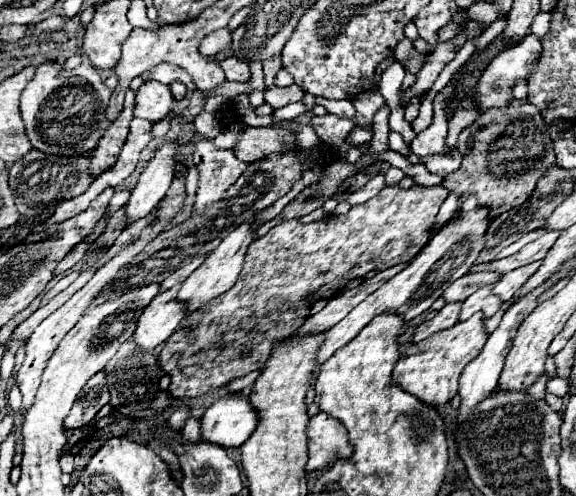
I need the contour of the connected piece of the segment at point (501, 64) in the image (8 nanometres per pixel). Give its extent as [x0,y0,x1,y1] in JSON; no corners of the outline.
[477,35,541,111]

